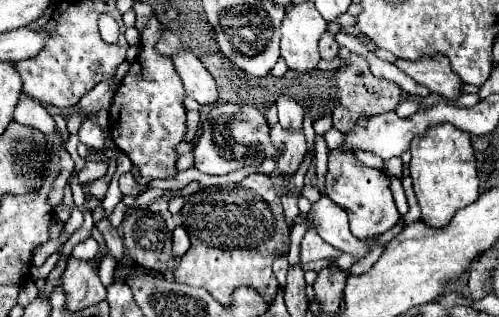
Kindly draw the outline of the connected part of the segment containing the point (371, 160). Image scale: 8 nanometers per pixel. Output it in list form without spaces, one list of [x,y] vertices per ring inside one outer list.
[[[358,153],[356,157],[358,157],[358,161],[362,161],[362,163],[368,165],[368,167],[374,167],[374,169],[384,171],[384,161],[382,161],[380,157],[376,157],[376,155],[372,155],[372,153]]]

